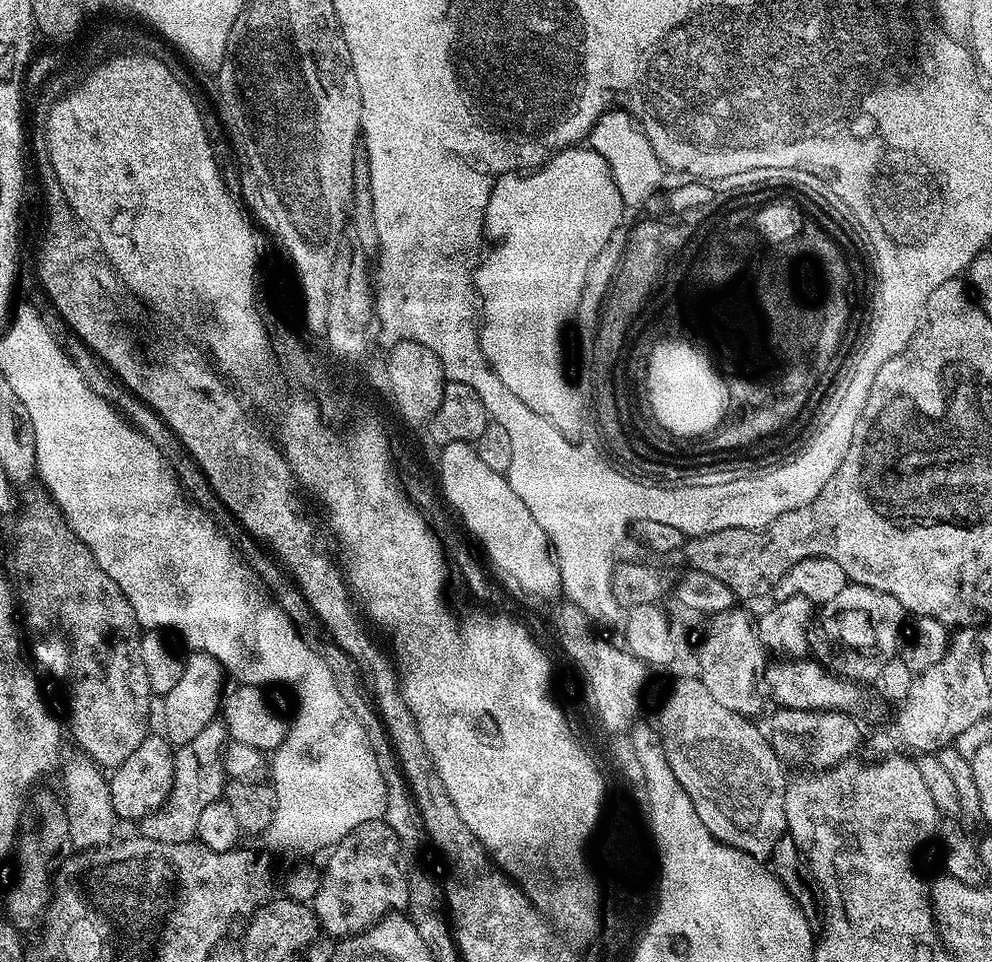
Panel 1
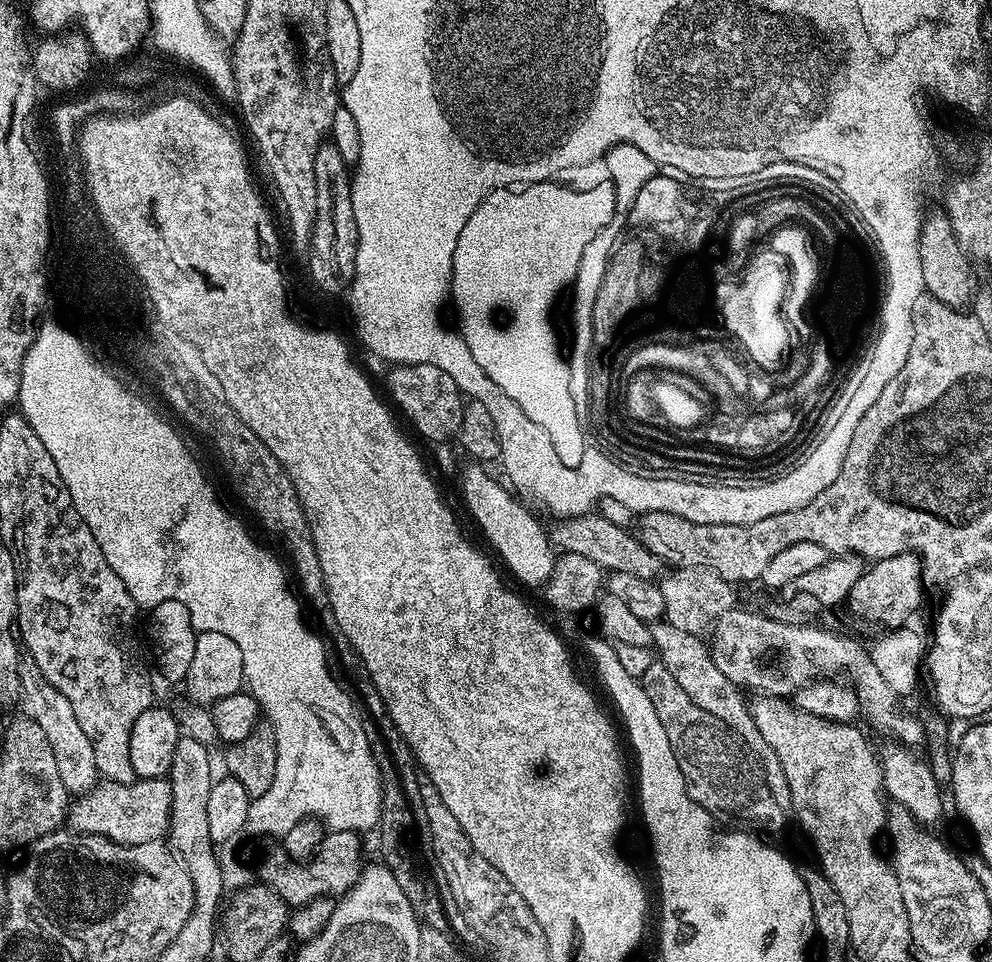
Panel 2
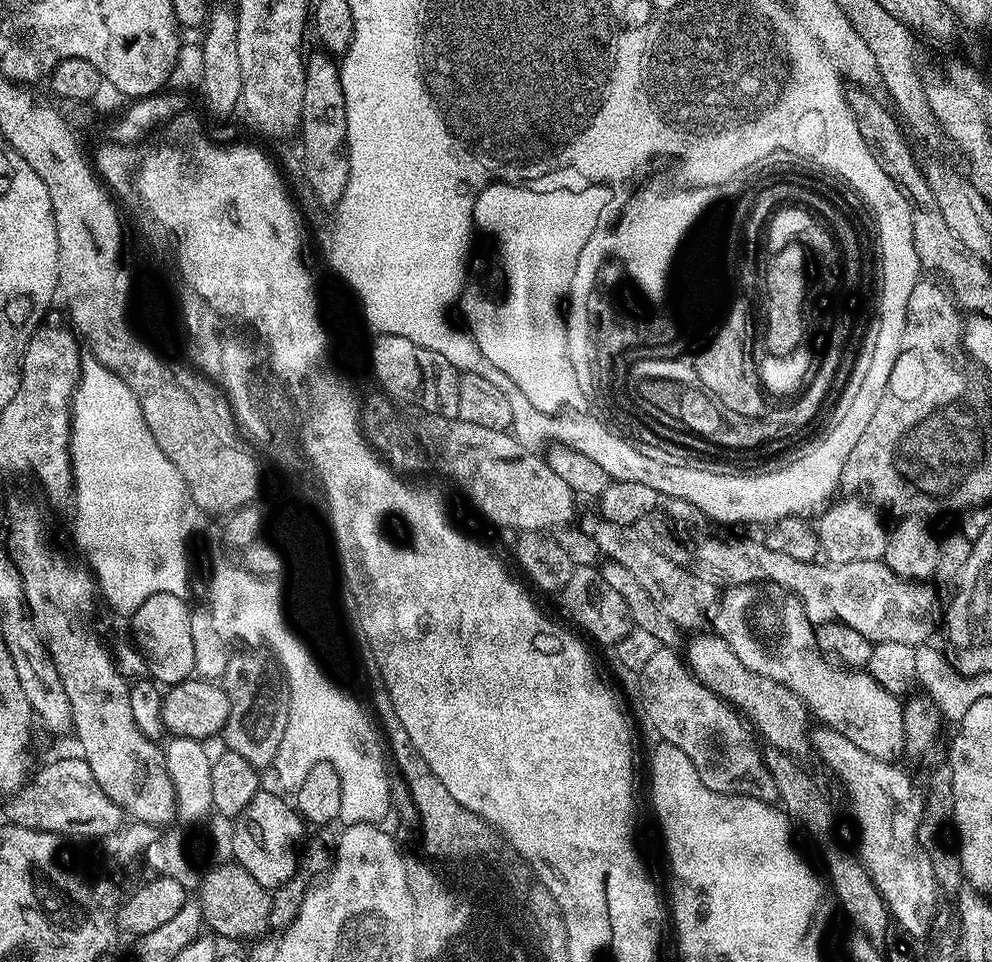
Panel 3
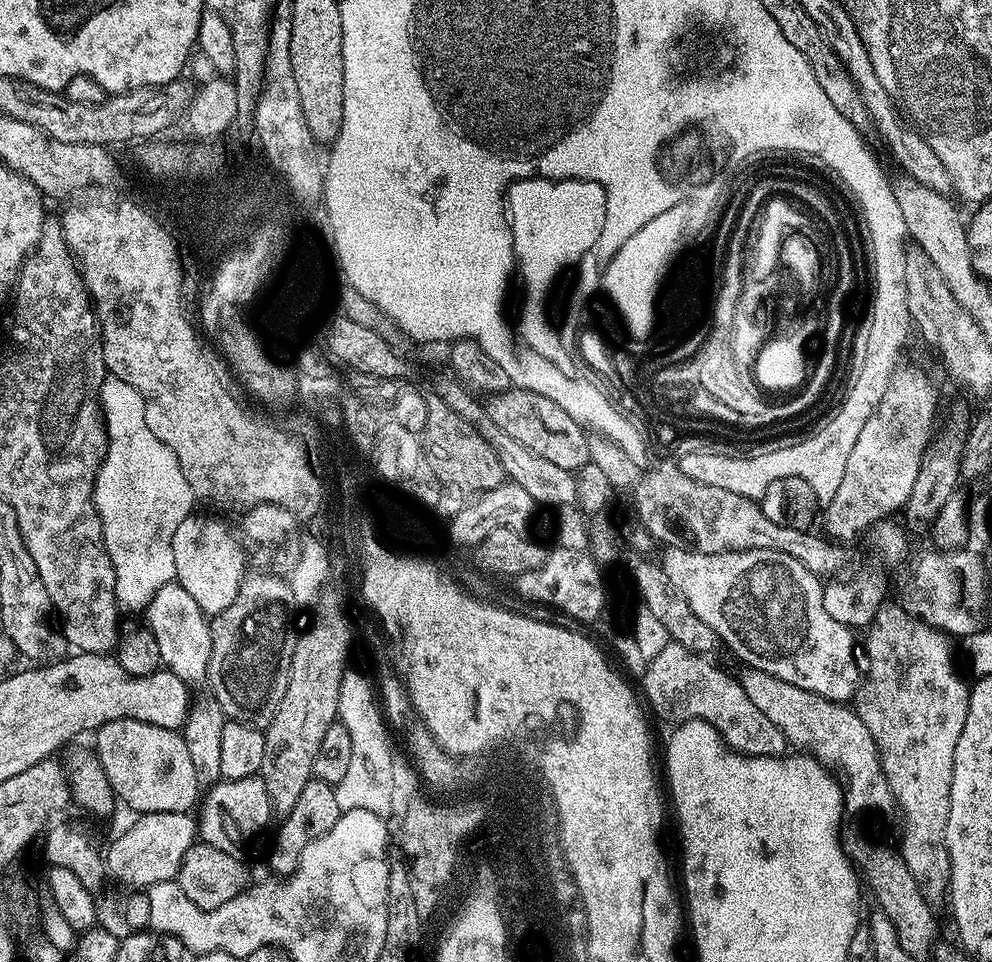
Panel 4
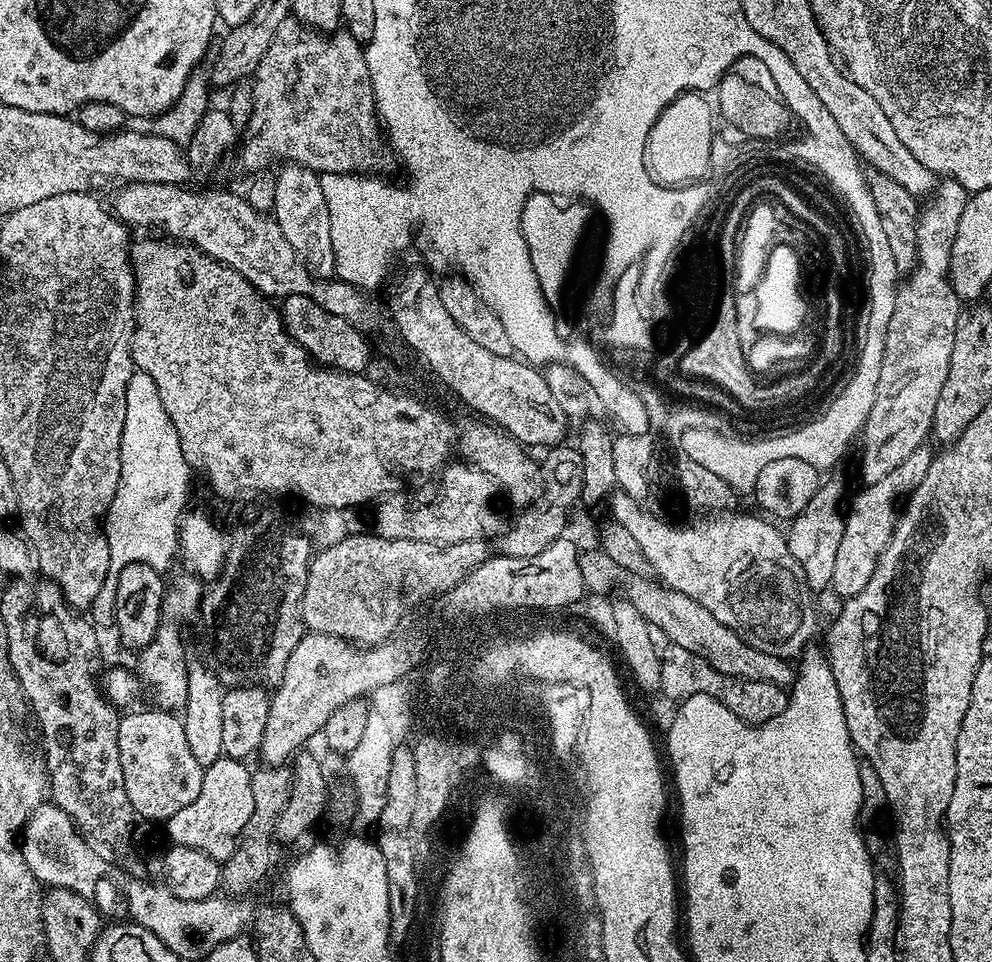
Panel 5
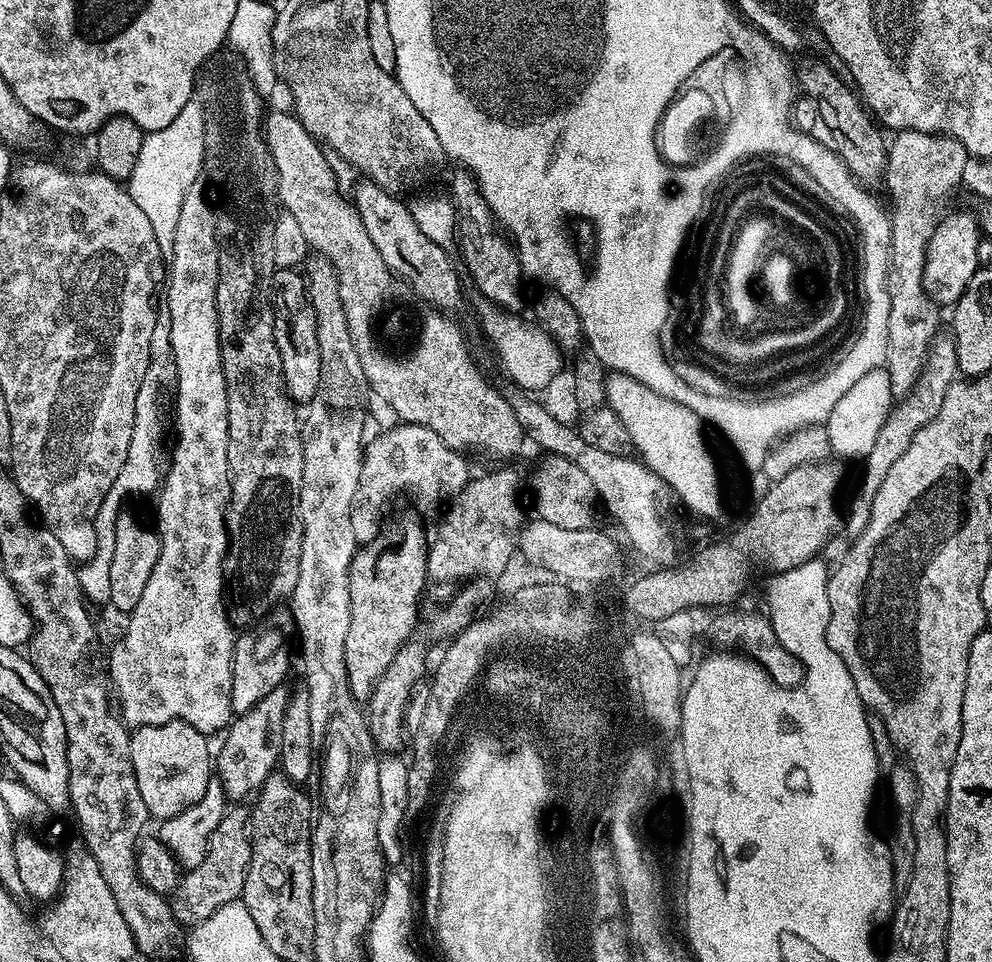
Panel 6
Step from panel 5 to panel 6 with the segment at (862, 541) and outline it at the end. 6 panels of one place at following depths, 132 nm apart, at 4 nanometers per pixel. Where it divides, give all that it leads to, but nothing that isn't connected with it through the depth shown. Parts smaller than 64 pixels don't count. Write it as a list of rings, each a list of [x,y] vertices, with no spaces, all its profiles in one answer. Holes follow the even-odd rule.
[[[950,338],[933,340],[928,363],[924,365],[924,370],[915,388],[908,393],[906,402],[899,403],[902,405],[899,406],[898,404],[891,409],[885,424],[881,428],[881,433],[875,439],[874,446],[871,447],[867,459],[863,461],[864,485],[861,486],[860,493],[852,500],[852,509],[846,512],[846,528],[848,524],[849,537],[855,538],[859,536],[860,531],[866,526],[866,522],[872,513],[872,499],[878,490],[878,486],[882,486],[882,478],[886,478],[886,474],[890,474],[890,466],[894,466],[894,462],[898,462],[898,458],[902,454],[906,454],[906,450],[910,446],[916,431],[936,417],[944,401],[945,394],[948,393],[957,376],[958,369],[956,367],[954,342]]]

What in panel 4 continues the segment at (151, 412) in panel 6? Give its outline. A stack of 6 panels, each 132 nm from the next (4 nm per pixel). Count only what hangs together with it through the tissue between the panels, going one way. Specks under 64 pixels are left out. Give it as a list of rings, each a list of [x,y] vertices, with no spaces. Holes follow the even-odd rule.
[[[115,378],[105,379],[100,388],[100,406],[104,423],[108,429],[108,452],[96,475],[92,500],[100,515],[104,531],[104,545],[110,554],[116,575],[116,602],[121,609],[147,609],[148,603],[162,590],[162,586],[176,579],[174,547],[171,540],[178,524],[194,512],[192,487],[172,449],[166,447],[152,433],[146,422],[144,396],[130,382]]]

